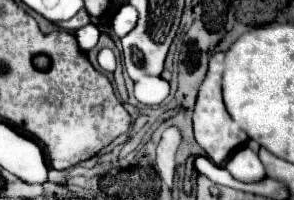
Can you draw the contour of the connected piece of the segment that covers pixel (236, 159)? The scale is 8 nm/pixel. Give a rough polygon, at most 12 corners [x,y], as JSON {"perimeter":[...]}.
{"perimeter":[[242,146],[224,168],[240,182],[266,176],[258,154]]}

